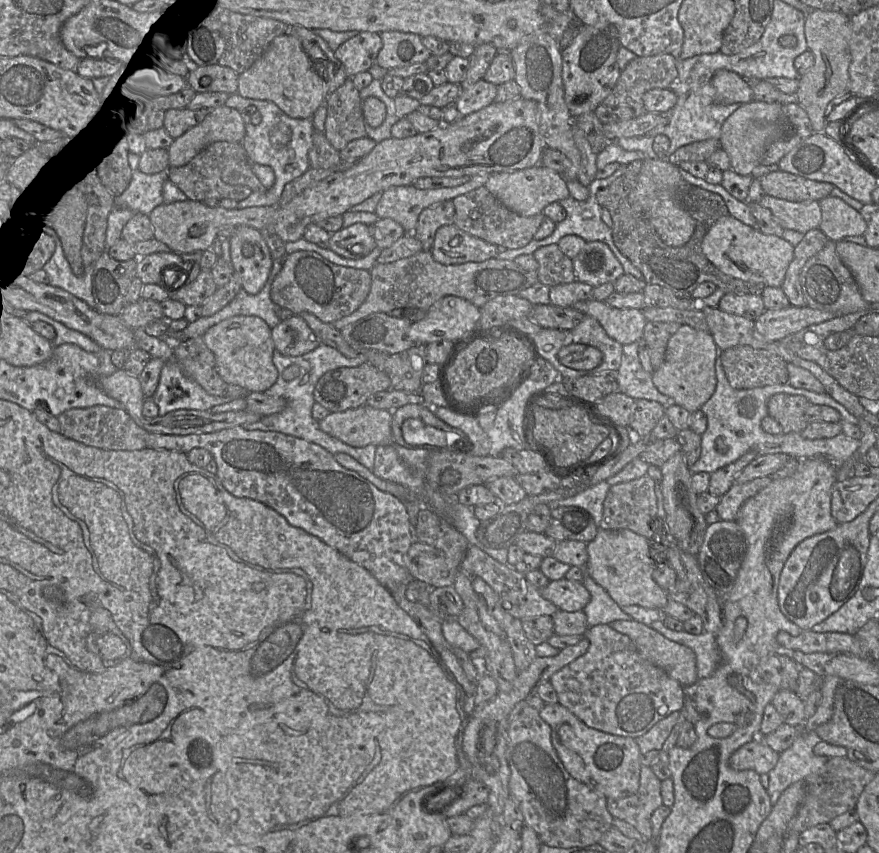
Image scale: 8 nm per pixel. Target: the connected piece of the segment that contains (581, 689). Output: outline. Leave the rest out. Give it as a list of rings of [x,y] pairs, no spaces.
[[[599,624],[588,627],[583,637],[589,640],[587,652],[554,673],[549,681],[557,692],[558,703],[587,726],[638,738],[672,712],[682,710],[686,689],[642,658],[628,636]]]

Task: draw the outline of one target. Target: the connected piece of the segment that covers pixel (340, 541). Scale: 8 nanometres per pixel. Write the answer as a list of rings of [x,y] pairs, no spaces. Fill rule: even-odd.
[[[235,426],[212,433],[188,435],[148,432],[146,447],[181,453],[204,448],[215,460],[216,476],[232,495],[255,499],[271,507],[284,516],[290,525],[318,537],[368,570],[388,591],[407,587],[413,580],[406,566],[406,555],[415,539],[405,503],[379,490],[358,473],[341,466],[332,453],[318,444],[276,431],[247,430],[243,426]]]

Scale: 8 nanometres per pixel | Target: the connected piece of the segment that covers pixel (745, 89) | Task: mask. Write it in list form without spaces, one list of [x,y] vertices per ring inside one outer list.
[[[718,70],[711,82],[715,89],[715,103],[744,104],[754,100],[750,82],[733,71]]]

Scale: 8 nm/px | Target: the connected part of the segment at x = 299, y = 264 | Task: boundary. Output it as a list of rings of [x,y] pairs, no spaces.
[[[300,250],[285,256],[282,268],[272,282],[270,296],[284,311],[297,315],[308,312],[324,323],[333,324],[356,311],[370,289],[370,271],[339,266],[316,252]]]

